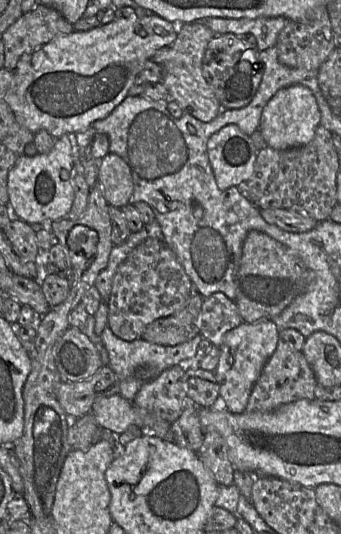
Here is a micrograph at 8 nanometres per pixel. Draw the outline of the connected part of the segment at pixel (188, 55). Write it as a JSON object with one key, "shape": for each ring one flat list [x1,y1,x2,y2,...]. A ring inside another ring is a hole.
{"shape":[[203,21,181,24,177,38,171,45,170,58,162,64,162,83,169,92,169,99,175,101,184,114,202,122,212,121,223,109,202,72,202,59,214,36,214,32]]}

